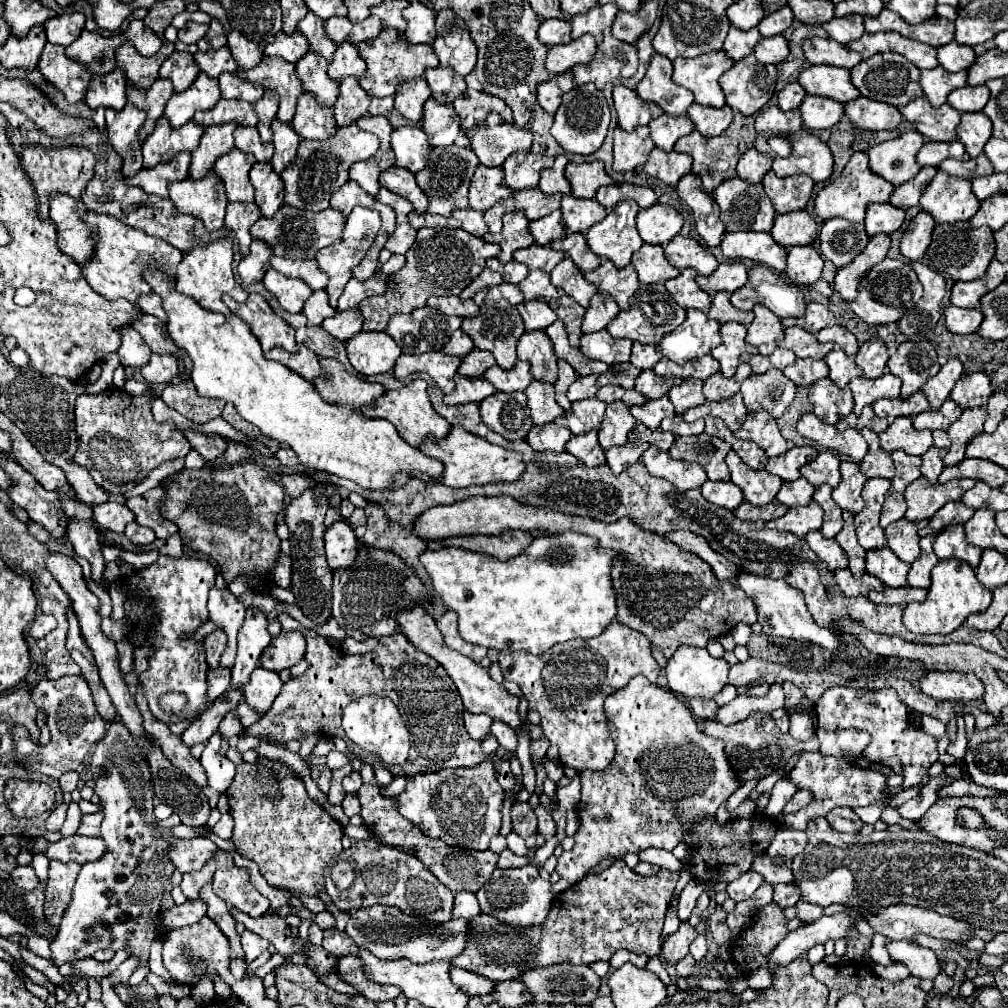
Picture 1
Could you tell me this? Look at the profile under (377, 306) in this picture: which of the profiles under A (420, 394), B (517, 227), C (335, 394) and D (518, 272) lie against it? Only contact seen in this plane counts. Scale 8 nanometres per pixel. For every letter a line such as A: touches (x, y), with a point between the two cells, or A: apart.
A: apart
B: touches (493, 243)
C: apart
D: touches (487, 258)

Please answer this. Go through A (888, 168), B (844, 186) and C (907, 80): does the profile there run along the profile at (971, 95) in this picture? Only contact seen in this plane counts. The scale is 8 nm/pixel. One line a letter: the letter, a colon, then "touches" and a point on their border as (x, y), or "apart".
A: apart
B: apart
C: apart

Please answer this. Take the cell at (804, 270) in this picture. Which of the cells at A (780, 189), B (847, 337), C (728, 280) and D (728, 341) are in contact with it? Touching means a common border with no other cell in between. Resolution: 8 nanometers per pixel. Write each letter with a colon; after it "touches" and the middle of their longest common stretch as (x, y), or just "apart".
A: apart
B: apart
C: apart
D: apart

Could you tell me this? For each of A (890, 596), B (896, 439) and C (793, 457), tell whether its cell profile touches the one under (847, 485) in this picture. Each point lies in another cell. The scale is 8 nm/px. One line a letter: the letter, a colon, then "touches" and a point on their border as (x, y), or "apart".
A: apart
B: apart
C: apart

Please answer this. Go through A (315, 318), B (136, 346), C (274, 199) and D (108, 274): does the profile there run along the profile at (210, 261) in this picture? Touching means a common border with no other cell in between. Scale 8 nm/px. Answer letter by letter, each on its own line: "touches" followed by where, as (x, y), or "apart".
A: apart
B: apart
C: apart
D: touches (178, 265)

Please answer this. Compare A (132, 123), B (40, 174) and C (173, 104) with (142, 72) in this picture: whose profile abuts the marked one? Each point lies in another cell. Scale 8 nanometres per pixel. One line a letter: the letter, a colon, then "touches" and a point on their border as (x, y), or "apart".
A: apart
B: apart
C: apart

